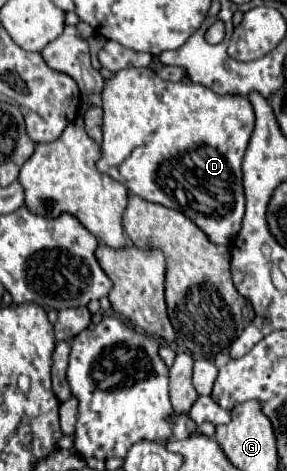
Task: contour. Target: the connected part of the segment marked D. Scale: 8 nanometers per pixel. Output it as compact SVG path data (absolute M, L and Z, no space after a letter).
M127 68L105 80L103 92L103 142L97 170L121 182L143 200L173 208L189 216L215 244L231 244L241 228L245 194L241 162L247 150L255 114L247 96L221 96L195 82L165 82L151 68Z

